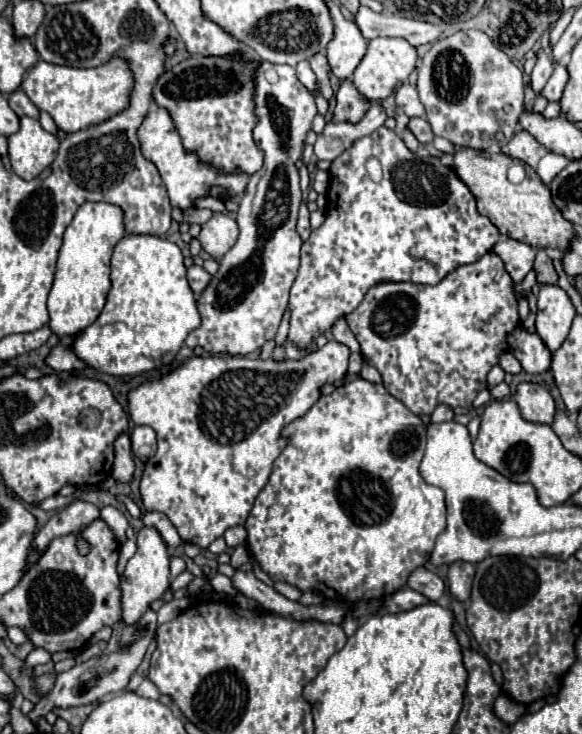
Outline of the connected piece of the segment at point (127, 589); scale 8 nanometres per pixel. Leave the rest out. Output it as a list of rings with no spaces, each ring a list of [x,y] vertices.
[[[142,528],[138,532],[138,550],[136,554],[128,560],[122,580],[120,580],[120,592],[122,592],[122,622],[128,626],[134,626],[144,612],[150,608],[150,604],[158,598],[162,598],[162,594],[168,590],[170,586],[170,554],[168,548],[164,544],[164,540],[160,538],[160,534],[154,528]]]

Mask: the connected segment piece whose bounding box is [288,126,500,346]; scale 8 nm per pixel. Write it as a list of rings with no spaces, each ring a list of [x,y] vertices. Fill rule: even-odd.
[[[384,126],[356,140],[350,150],[340,154],[332,162],[330,176],[326,220],[320,228],[312,230],[310,238],[302,244],[300,270],[290,290],[288,306],[292,318],[288,340],[296,346],[306,346],[318,334],[328,332],[336,318],[352,312],[374,284],[408,280],[416,284],[438,284],[456,266],[478,262],[500,240],[500,232],[486,216],[478,214],[472,192],[458,180],[448,160],[412,154],[402,138]],[[368,158],[378,158],[382,164],[384,178],[378,184],[366,172]]]

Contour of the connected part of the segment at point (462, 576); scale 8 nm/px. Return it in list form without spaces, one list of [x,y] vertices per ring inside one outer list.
[[[454,562],[454,564],[450,564],[448,586],[450,586],[452,596],[458,602],[466,602],[470,598],[472,580],[474,580],[474,564],[468,564],[468,562]]]

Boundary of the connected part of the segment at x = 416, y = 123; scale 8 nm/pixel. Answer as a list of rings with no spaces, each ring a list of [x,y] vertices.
[[[410,118],[408,130],[418,138],[420,144],[430,144],[434,140],[434,134],[430,130],[430,124],[424,118]]]

